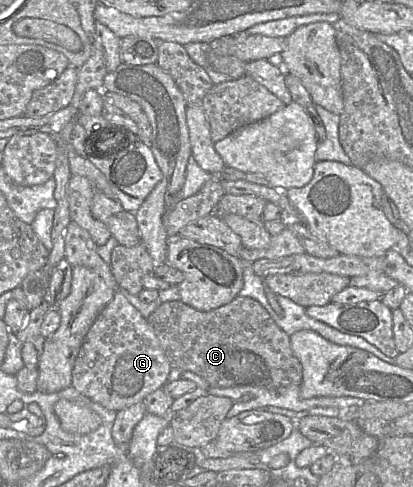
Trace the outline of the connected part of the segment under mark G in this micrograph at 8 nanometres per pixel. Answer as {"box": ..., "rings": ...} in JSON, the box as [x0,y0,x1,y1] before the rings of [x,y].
{"box":[72,289,171,412],"rings":[[[118,289],[84,338],[74,363],[72,386],[93,402],[118,412],[164,387],[171,368],[147,319]]]}

